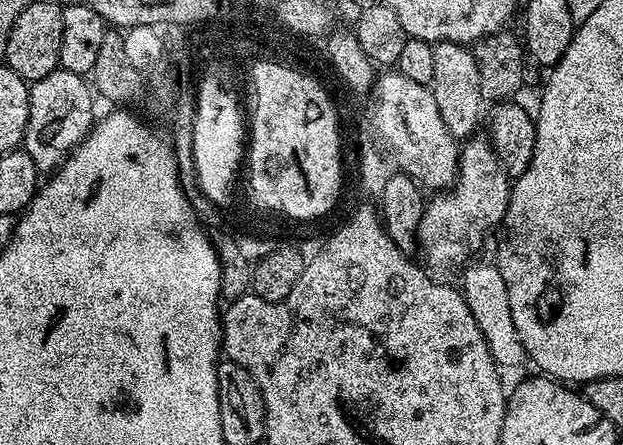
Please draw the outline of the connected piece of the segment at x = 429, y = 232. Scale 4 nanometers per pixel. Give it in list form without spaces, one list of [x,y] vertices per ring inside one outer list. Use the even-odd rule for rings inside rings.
[[[472,136],[462,146],[459,176],[454,185],[446,191],[436,192],[432,196],[435,198],[432,201],[430,198],[423,206],[417,245],[421,253],[423,249],[423,257],[432,270],[462,266],[467,261],[466,257],[473,256],[482,247],[483,240],[502,226],[503,217],[507,214],[512,182],[490,140],[479,136]]]

